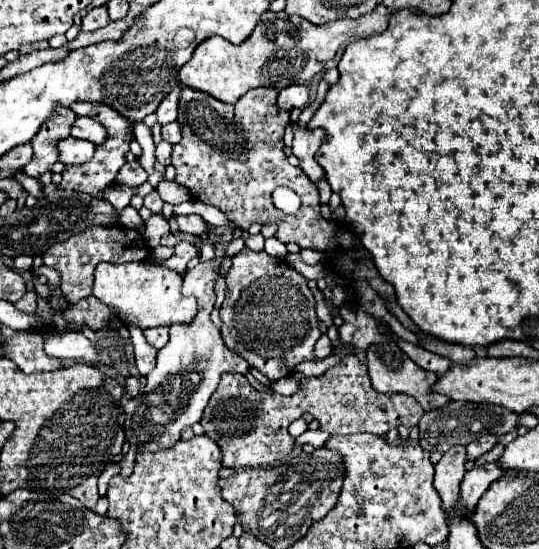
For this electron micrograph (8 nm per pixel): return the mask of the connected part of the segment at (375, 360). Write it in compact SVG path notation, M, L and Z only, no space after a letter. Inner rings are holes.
M383 342L383 344L371 344L367 350L367 368L369 368L369 376L371 376L371 384L377 392L383 394L409 394L413 396L423 410L435 410L441 408L445 404L449 404L449 400L441 394L433 394L431 386L433 382L439 378L433 372L427 372L423 368L419 368L407 354L403 354L403 350L395 344L395 342Z

